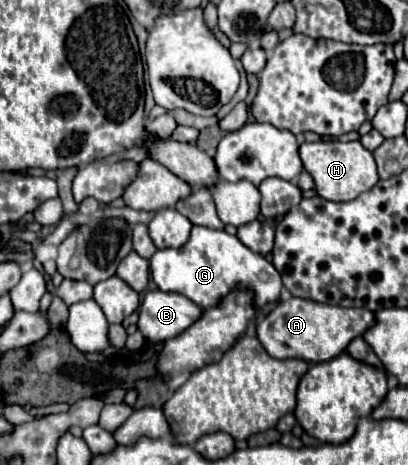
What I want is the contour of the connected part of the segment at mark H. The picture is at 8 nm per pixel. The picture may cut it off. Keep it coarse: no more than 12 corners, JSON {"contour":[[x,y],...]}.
{"contour":[[360,141],[302,143],[316,191],[352,201],[378,183]]}

